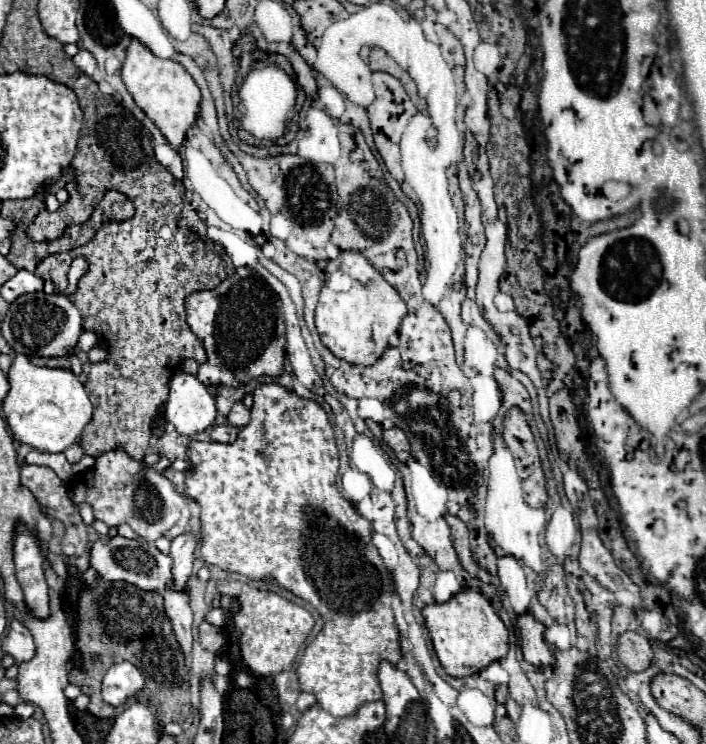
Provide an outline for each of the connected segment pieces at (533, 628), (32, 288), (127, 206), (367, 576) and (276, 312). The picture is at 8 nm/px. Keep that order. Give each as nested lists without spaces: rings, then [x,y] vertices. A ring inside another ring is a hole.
[[[532,613],[518,615],[518,629],[520,629],[520,647],[524,653],[524,659],[540,669],[554,665],[552,651],[544,641],[546,627]]]
[[[20,269],[14,277],[10,277],[2,285],[2,297],[8,303],[12,303],[16,297],[20,297],[24,293],[36,293],[36,291],[42,291],[42,289],[44,289],[44,281],[36,273]]]
[[[108,191],[100,201],[100,209],[106,221],[116,221],[116,223],[128,221],[134,215],[134,205],[118,191]]]
[[[266,383],[260,385],[254,391],[254,407],[252,407],[252,419],[246,427],[240,429],[238,439],[232,445],[226,443],[202,443],[202,441],[192,441],[192,445],[186,447],[186,457],[190,461],[190,469],[186,471],[186,481],[184,481],[184,497],[196,501],[200,505],[200,525],[202,525],[202,559],[208,565],[216,565],[224,571],[232,571],[232,573],[242,573],[250,579],[264,579],[264,577],[272,577],[280,587],[292,591],[294,595],[302,597],[304,601],[308,601],[324,619],[324,627],[318,633],[318,637],[306,647],[304,655],[300,657],[300,665],[296,669],[298,675],[298,685],[302,691],[308,691],[316,697],[318,705],[332,713],[334,717],[352,717],[364,703],[372,703],[372,701],[380,701],[382,699],[382,689],[378,683],[378,667],[380,661],[388,661],[390,665],[398,665],[402,653],[400,653],[400,633],[396,629],[394,623],[394,613],[392,613],[392,605],[390,605],[390,579],[388,579],[388,571],[384,567],[384,561],[378,553],[378,549],[372,545],[372,537],[370,537],[370,523],[366,519],[362,519],[354,505],[350,501],[346,501],[342,497],[342,493],[338,491],[336,485],[336,475],[338,475],[338,449],[334,443],[334,433],[332,433],[332,425],[328,421],[328,415],[324,413],[324,409],[316,403],[316,401],[306,401],[300,399],[294,391],[286,391],[284,387],[280,387],[278,383]]]
[[[236,269],[236,273],[226,277],[216,289],[190,293],[184,305],[186,321],[208,355],[208,361],[200,365],[196,375],[204,385],[240,387],[262,375],[282,375],[286,329],[280,297],[254,269]]]

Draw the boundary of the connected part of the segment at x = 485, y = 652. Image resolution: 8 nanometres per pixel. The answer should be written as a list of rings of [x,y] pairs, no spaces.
[[[464,589],[446,603],[428,605],[422,615],[438,661],[450,677],[470,677],[508,653],[508,629],[478,589]]]

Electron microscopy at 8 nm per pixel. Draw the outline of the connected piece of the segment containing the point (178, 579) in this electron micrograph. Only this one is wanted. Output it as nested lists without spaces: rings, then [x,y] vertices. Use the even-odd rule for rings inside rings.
[[[184,533],[178,539],[172,541],[170,557],[172,557],[172,591],[184,591],[186,583],[192,575],[192,563],[194,563],[194,547],[196,537],[192,533]]]

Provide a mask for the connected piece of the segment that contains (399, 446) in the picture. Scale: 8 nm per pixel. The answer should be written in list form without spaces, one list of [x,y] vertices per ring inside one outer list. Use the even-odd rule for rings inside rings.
[[[398,427],[386,429],[384,431],[384,441],[388,443],[388,447],[396,453],[396,457],[402,463],[410,457],[410,443],[408,443],[408,437],[402,433],[402,429],[398,429]]]

